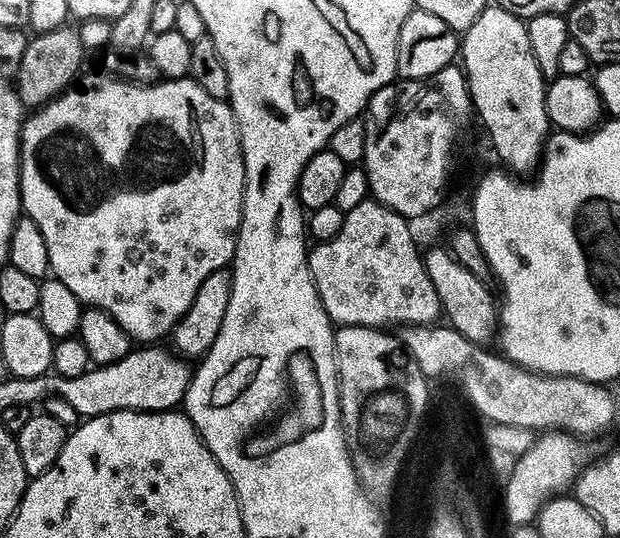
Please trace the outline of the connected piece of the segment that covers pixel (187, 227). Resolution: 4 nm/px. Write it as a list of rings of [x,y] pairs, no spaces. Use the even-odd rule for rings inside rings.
[[[117,78],[104,79],[106,80],[102,81],[101,84],[94,85],[93,88],[80,88],[77,92],[74,92],[75,90],[64,92],[56,99],[41,107],[37,107],[25,119],[24,128],[20,131],[20,202],[23,215],[27,219],[32,220],[34,226],[38,226],[38,230],[42,230],[42,238],[46,242],[46,254],[50,254],[48,266],[51,275],[55,279],[62,281],[79,298],[81,305],[102,310],[110,318],[114,318],[114,322],[118,322],[118,326],[126,332],[133,342],[148,346],[153,342],[163,341],[160,339],[163,336],[165,339],[171,333],[178,321],[186,314],[186,310],[190,310],[190,306],[194,302],[194,294],[198,294],[198,286],[202,286],[202,282],[206,282],[206,278],[210,278],[210,274],[214,274],[219,268],[228,268],[232,263],[233,256],[236,254],[236,235],[240,232],[240,219],[242,218],[242,206],[244,205],[244,155],[240,145],[240,127],[236,125],[231,104],[218,98],[210,98],[210,94],[206,94],[206,90],[202,90],[202,86],[198,86],[190,78],[182,80],[164,78],[155,84],[135,84],[128,80]]]

